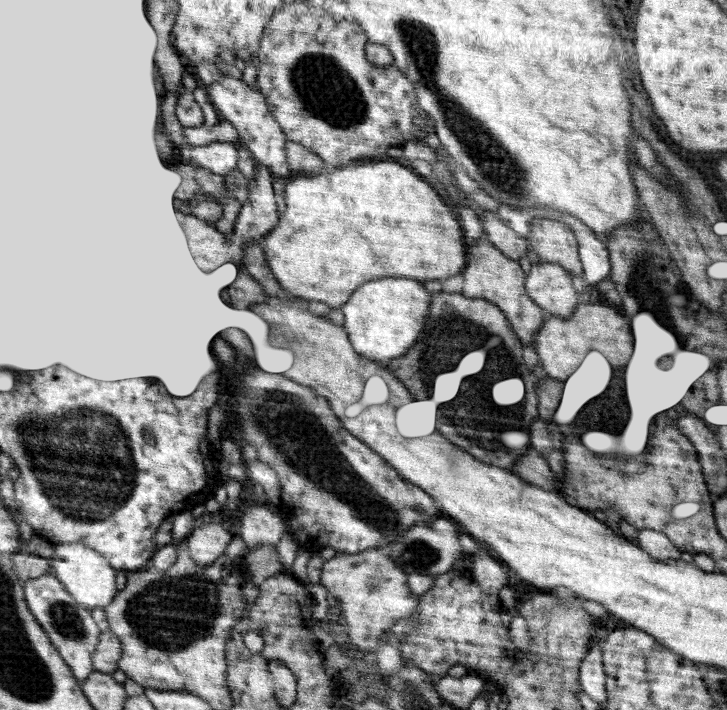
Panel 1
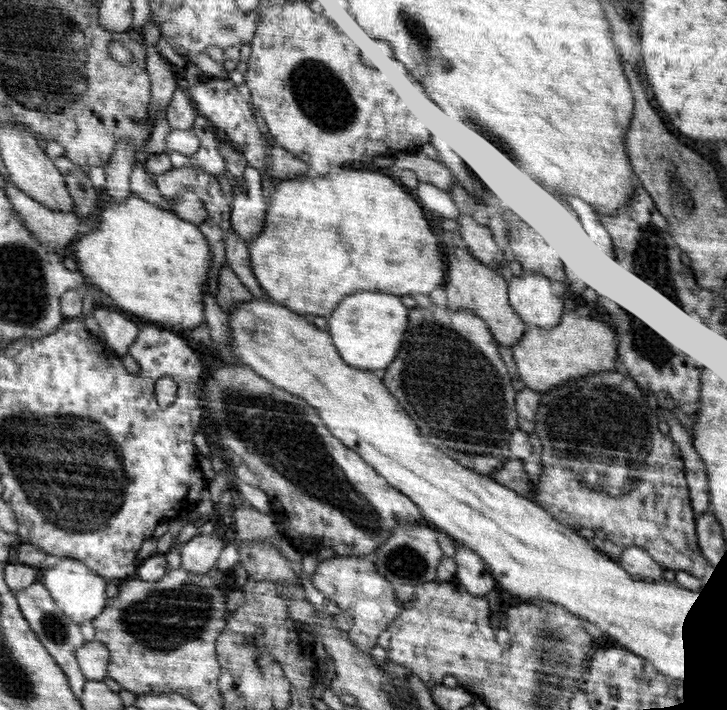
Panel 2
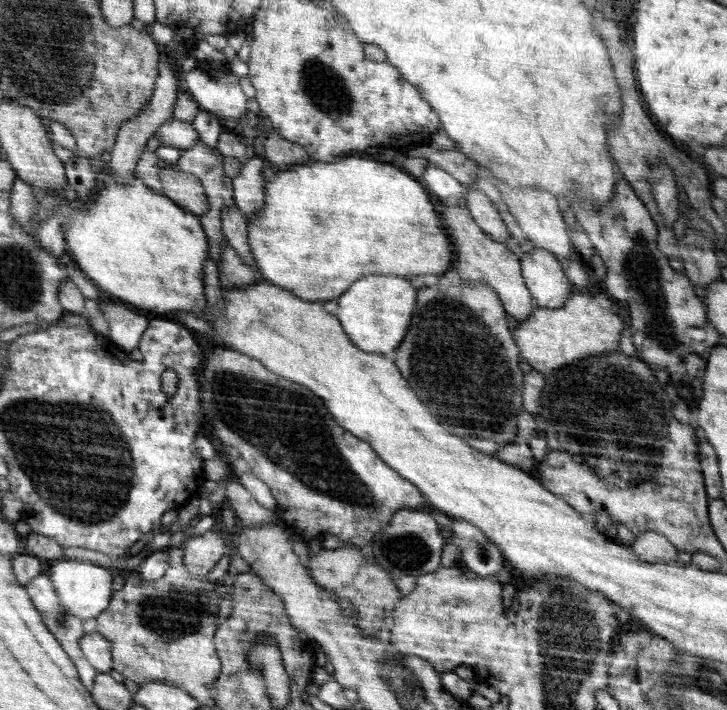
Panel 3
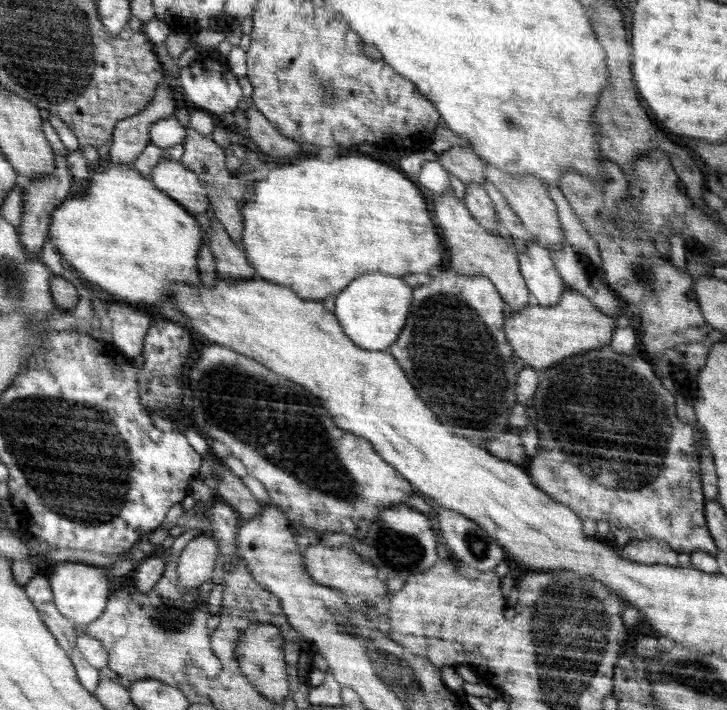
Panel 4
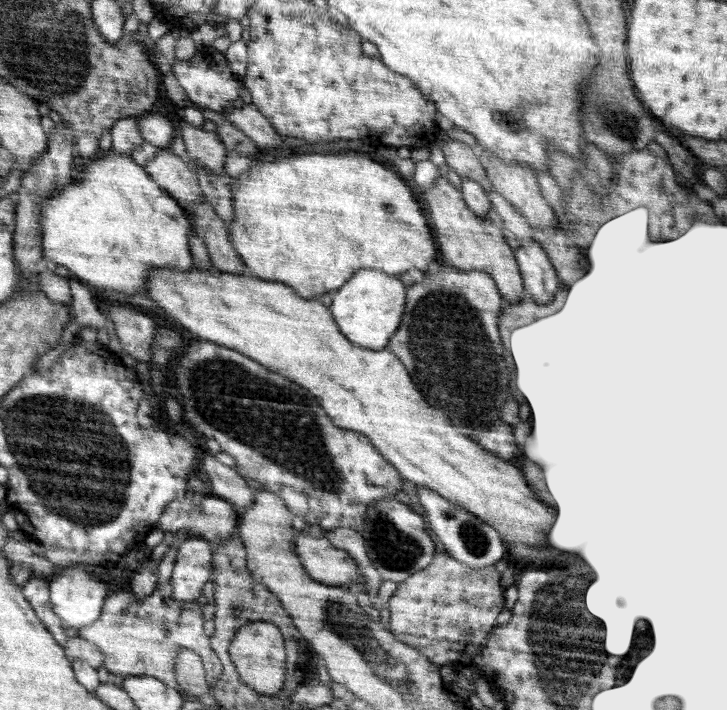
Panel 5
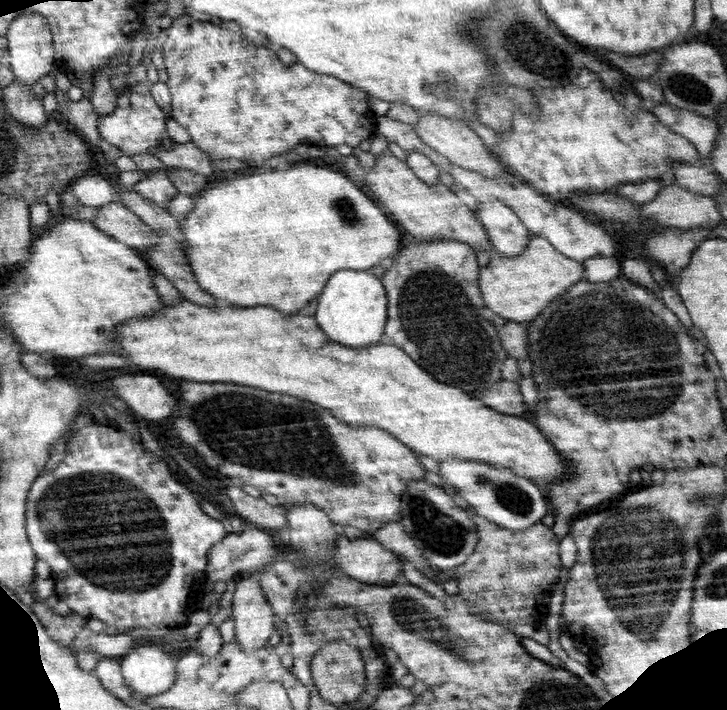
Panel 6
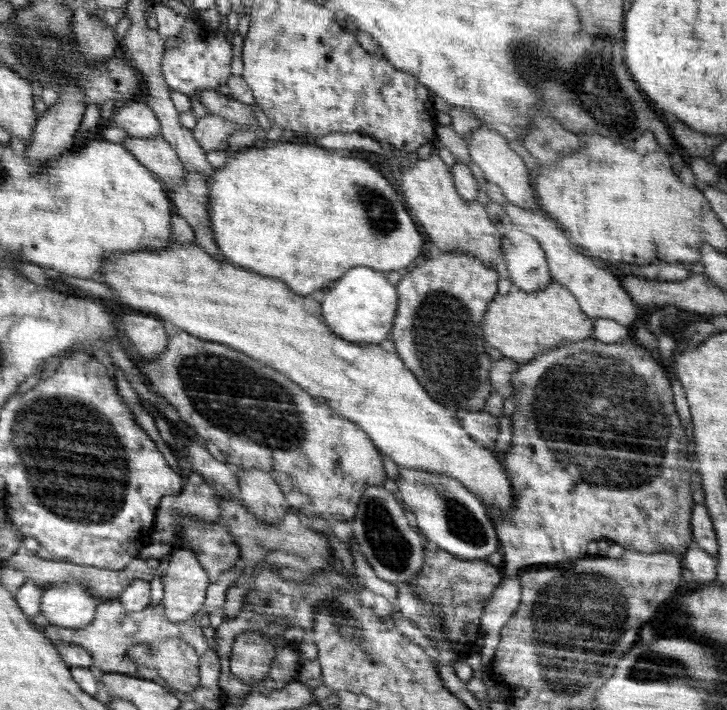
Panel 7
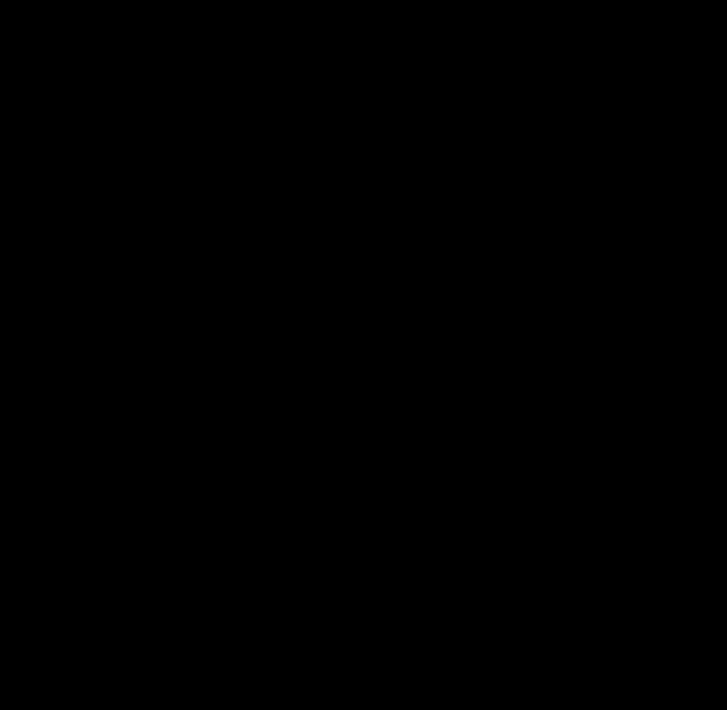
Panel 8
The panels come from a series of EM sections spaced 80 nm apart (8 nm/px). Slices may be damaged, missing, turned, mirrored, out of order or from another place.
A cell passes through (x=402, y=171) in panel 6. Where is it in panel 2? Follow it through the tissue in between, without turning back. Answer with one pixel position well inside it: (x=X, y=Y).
(x=470, y=286)

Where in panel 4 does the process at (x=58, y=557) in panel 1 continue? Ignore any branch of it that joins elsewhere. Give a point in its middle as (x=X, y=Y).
(x=80, y=593)

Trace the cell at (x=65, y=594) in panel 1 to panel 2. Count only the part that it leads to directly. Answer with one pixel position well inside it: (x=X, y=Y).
(x=62, y=638)

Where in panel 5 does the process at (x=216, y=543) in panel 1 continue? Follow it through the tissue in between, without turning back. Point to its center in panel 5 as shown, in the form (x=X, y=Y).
(x=193, y=568)

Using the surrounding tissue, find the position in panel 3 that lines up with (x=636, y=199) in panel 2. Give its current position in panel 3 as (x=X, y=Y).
(x=628, y=208)

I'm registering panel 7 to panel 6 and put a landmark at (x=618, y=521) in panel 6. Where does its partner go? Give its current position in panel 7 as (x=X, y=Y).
(x=565, y=582)

